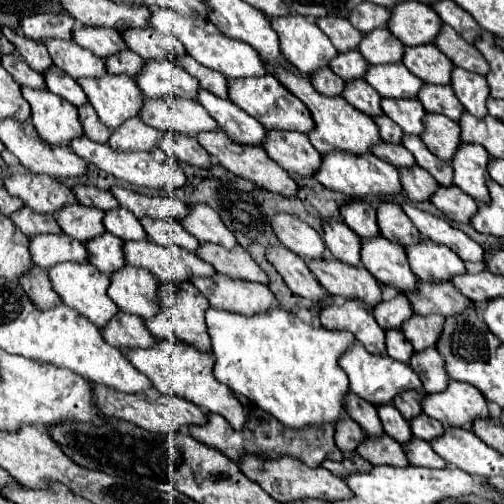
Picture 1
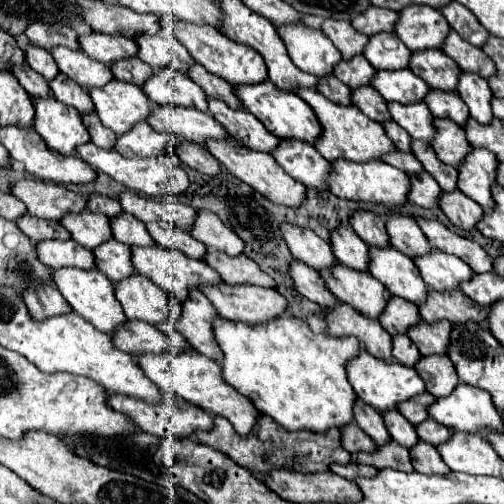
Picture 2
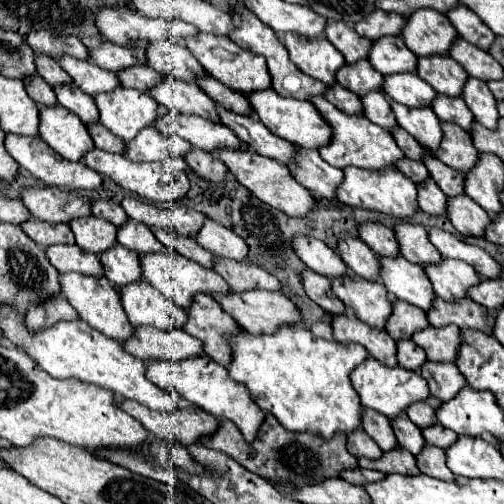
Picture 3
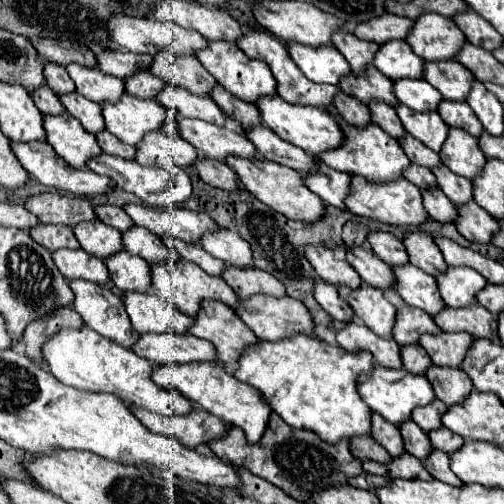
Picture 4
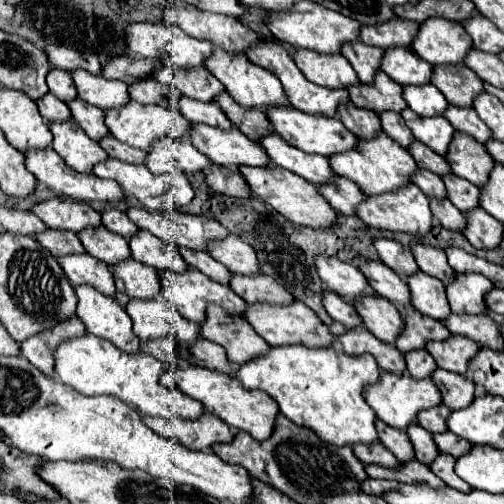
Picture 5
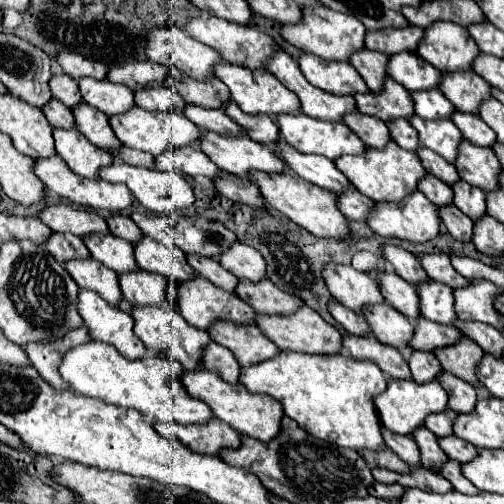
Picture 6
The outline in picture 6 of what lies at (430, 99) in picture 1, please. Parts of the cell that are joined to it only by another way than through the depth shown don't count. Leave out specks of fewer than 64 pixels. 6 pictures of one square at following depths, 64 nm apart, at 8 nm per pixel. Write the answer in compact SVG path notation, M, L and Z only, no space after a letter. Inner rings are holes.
M454 112L452 122L460 128L460 132L464 132L466 140L470 140L472 144L486 146L486 148L496 144L496 132L480 116L472 116L472 114L464 114L464 112Z

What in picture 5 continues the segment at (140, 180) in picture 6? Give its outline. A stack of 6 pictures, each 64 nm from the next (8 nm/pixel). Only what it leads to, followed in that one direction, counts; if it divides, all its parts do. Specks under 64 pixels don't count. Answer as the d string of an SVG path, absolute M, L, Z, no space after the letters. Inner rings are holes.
M108 158L104 164L98 164L94 168L94 174L98 178L110 178L110 180L116 180L126 194L132 194L136 196L142 206L146 210L152 210L152 212L164 212L168 208L180 208L180 206L186 206L192 202L194 198L194 190L188 182L188 178L184 176L184 172L176 172L176 170L170 170L170 172L164 172L164 174L152 174L146 166L134 166L134 164L124 164L116 158Z

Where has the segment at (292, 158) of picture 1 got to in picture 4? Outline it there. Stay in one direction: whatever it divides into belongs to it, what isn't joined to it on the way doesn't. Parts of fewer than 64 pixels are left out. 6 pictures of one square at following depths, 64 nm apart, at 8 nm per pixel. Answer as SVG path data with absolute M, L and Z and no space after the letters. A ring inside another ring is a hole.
M324 164L324 172L320 172L320 176L312 176L312 178L304 178L306 186L318 194L326 204L346 210L344 200L350 196L352 192L352 178L344 172L336 172L332 168L328 168Z

